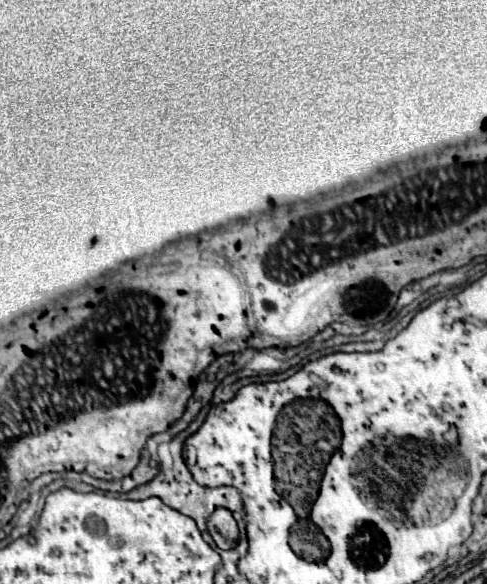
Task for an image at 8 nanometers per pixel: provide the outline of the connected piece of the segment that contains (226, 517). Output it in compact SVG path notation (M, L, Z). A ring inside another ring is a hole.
M217 508L209 522L207 522L207 530L211 534L211 538L215 540L217 548L221 550L231 550L237 546L239 540L239 530L237 530L237 522L231 516L231 512L227 508Z

